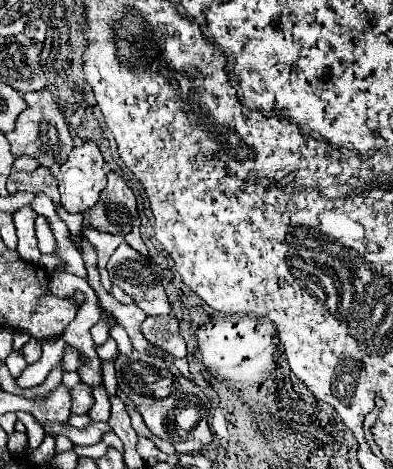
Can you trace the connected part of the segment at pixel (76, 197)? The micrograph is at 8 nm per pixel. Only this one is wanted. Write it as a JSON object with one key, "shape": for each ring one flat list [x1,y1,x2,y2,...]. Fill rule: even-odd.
{"shape":[[85,142,71,150,57,174,61,204,67,212,85,212,95,206,107,184,103,156,95,142]]}

